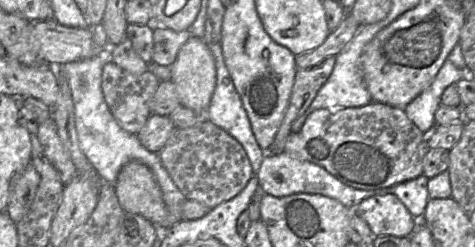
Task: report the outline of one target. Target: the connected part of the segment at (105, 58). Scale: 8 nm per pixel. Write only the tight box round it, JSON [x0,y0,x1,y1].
[61,47,185,229]

